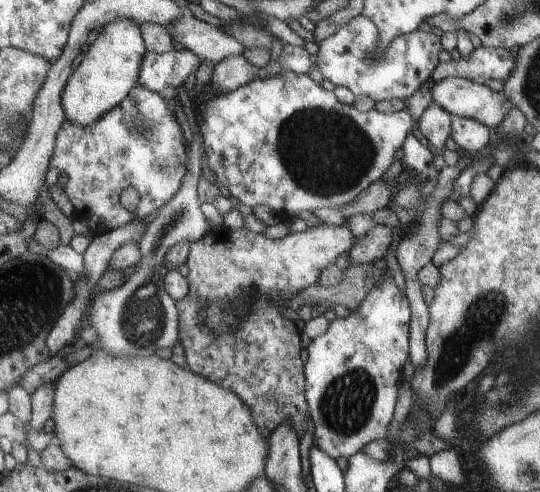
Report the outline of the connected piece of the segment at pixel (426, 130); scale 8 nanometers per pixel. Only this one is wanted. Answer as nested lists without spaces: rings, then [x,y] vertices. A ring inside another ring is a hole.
[[[431,102],[419,118],[419,131],[437,149],[445,149],[445,141],[452,132],[452,116],[437,102]]]

